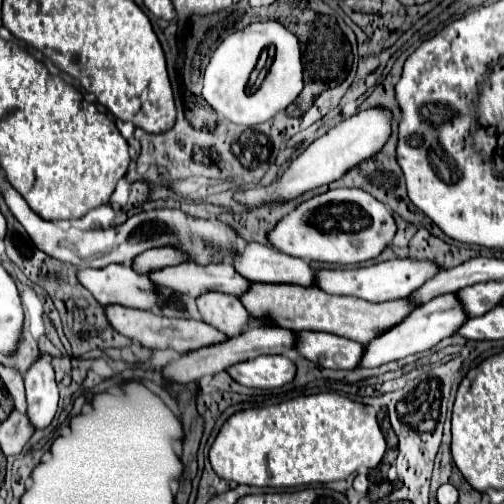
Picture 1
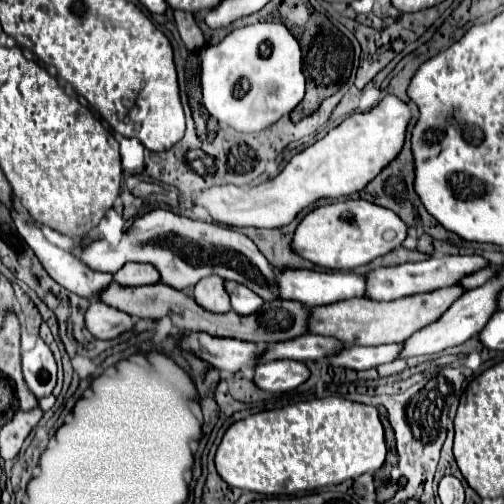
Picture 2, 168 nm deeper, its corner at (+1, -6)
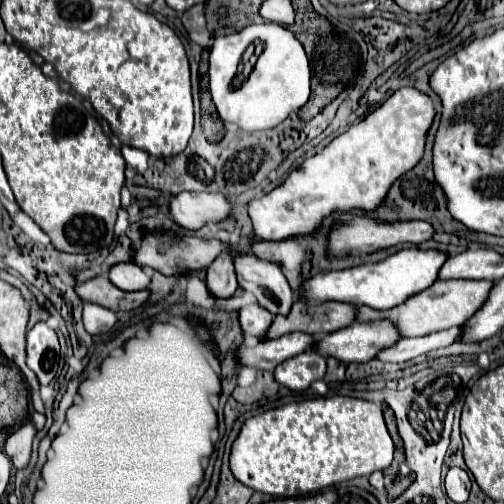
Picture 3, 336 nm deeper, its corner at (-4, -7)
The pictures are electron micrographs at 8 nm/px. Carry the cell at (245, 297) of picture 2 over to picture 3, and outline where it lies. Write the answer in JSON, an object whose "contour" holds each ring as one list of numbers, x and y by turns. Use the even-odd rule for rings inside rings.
{"contour":[[247,305,239,311,239,321,241,321,241,329,243,333,247,333,249,337,253,337,255,341,265,341,263,335,267,333,267,327,271,327,271,313,265,311,259,305]]}

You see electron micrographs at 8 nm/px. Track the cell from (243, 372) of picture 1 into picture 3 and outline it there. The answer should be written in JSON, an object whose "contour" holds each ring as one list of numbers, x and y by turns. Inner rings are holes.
{"contour":[[315,351,295,355,295,359,283,361,275,369,275,379,289,389,307,389,315,379,325,375,325,357]]}

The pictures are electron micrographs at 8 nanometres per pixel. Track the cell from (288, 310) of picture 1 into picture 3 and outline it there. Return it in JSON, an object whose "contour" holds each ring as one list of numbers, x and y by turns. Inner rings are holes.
{"contour":[[445,279,437,281,433,287,413,295,407,303,393,307,389,311,373,311,371,307,359,307,357,321,371,321,371,319,391,319,403,337,421,337,435,331,443,331,455,325,463,325,471,315,475,315,489,297,493,281,463,281,463,279]]}

